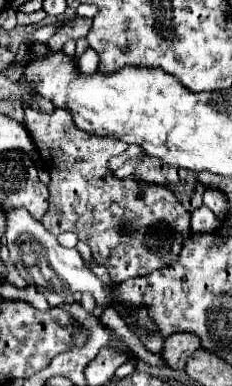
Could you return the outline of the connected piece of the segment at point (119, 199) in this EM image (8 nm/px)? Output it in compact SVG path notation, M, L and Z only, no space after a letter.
M24 106L24 112L26 130L32 136L34 146L38 148L38 154L50 174L50 208L42 218L42 224L50 234L58 236L62 232L74 232L80 240L84 240L90 246L94 260L108 268L114 284L126 282L128 278L146 276L156 268L172 264L180 256L182 244L190 236L190 214L176 200L174 192L164 184L134 178L118 180L114 178L114 172L108 168L108 160L112 156L124 153L128 144L110 136L90 136L90 132L82 132L74 124L72 116L62 108L56 108L50 116L40 114L28 106Z

